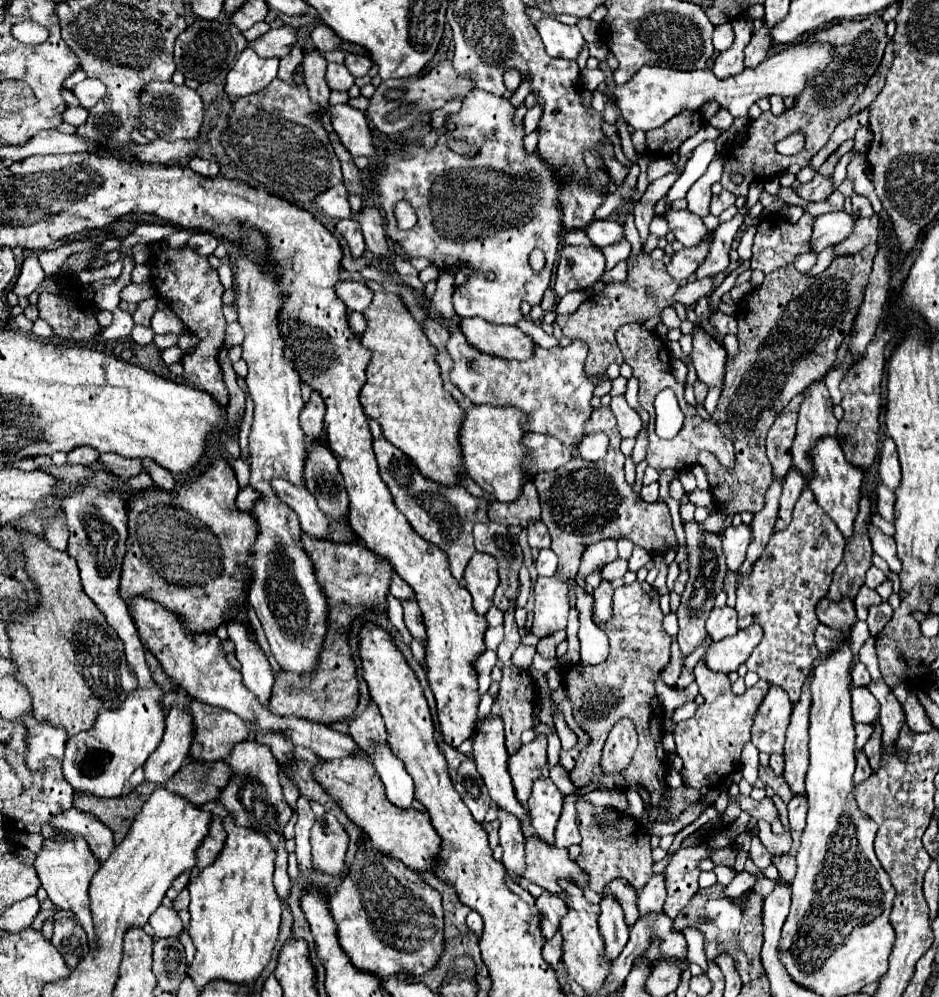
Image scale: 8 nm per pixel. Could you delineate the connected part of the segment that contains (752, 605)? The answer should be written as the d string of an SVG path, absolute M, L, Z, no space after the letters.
M803 489L794 506L793 520L789 528L775 532L769 538L769 544L765 546L761 560L755 562L753 572L745 580L741 580L737 588L735 610L739 614L739 628L747 628L751 624L759 624L763 628L763 638L747 658L745 666L747 670L757 672L759 678L765 680L769 686L783 688L793 704L797 704L797 698L801 696L801 688L807 682L815 660L819 658L819 650L815 648L813 642L813 632L819 624L815 614L815 604L829 590L831 574L843 558L845 542L847 540L841 536L839 528L833 524L833 520L829 520L829 515L815 502L813 492L810 489Z

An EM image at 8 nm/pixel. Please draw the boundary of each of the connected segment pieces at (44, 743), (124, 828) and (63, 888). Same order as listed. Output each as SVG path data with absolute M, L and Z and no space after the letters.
M25 714L23 722L29 732L29 754L27 764L33 770L41 770L41 760L47 756L63 758L67 732L49 722L39 722L33 714Z
M143 782L137 788L133 788L129 796L119 796L119 798L109 798L109 800L101 800L97 796L77 796L75 792L73 806L81 812L89 812L97 816L103 824L107 824L113 830L115 842L121 842L125 834L129 832L133 818L139 814L141 806L147 802L147 798L151 796L155 788L161 788L161 786L153 782Z
M53 830L53 838L43 840L41 852L37 854L37 858L33 862L37 878L41 880L41 888L45 888L49 900L61 910L75 912L75 918L87 932L89 940L93 940L95 930L93 930L93 922L91 922L87 890L89 890L89 882L91 882L93 874L99 870L99 866L101 866L99 860L91 854L89 846L85 844L85 840L81 840L81 836L59 832L59 830Z

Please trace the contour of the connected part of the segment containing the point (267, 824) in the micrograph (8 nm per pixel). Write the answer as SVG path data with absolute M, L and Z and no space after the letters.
M245 740L241 744L233 746L233 752L225 758L225 762L231 766L233 776L229 780L229 784L221 790L221 804L235 814L237 824L239 826L253 826L255 830L263 832L273 846L277 846L283 836L283 828L291 818L291 808L283 798L281 786L279 786L279 764L275 760L275 756L271 754L267 744L255 742L255 740Z

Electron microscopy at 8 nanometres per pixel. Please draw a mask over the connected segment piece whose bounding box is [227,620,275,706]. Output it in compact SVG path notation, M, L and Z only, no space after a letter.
M233 620L227 624L227 630L229 630L229 638L235 644L235 656L241 662L245 688L251 690L263 706L267 706L275 680L267 656L263 654L259 644L249 638L249 628L245 624Z

